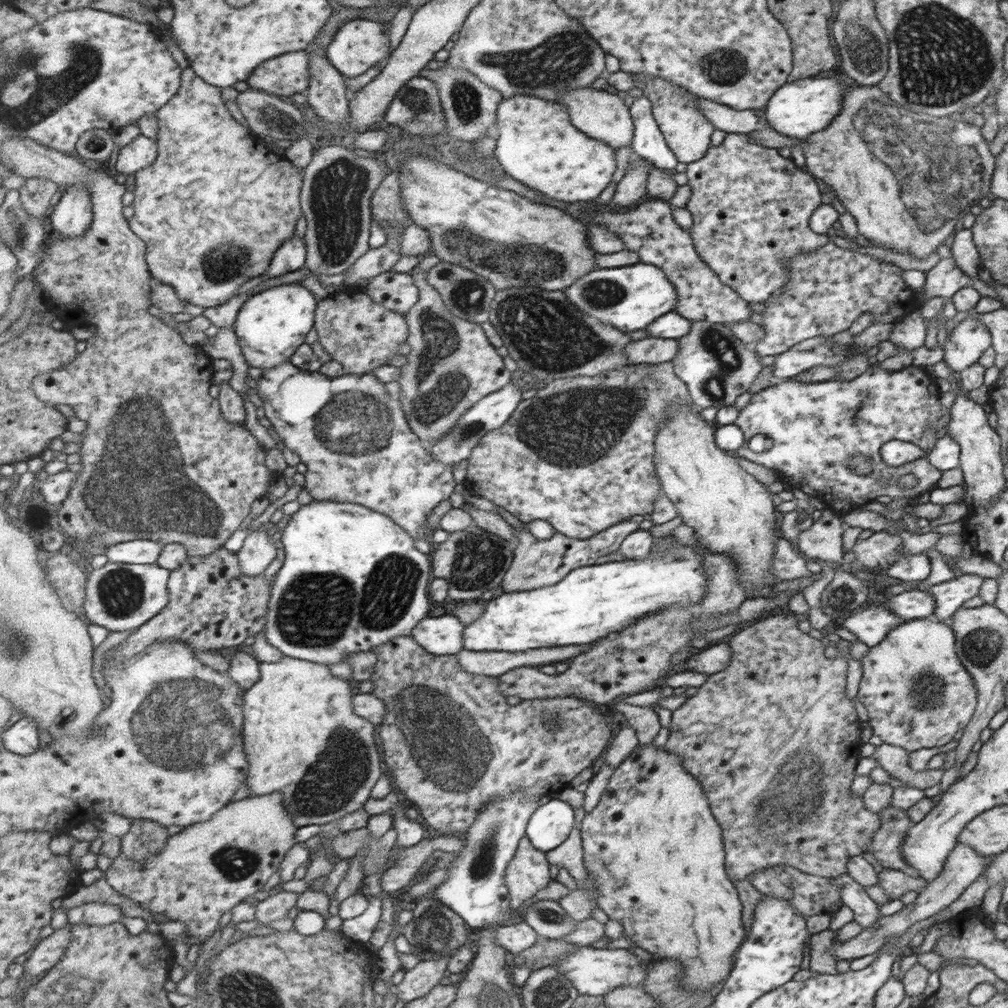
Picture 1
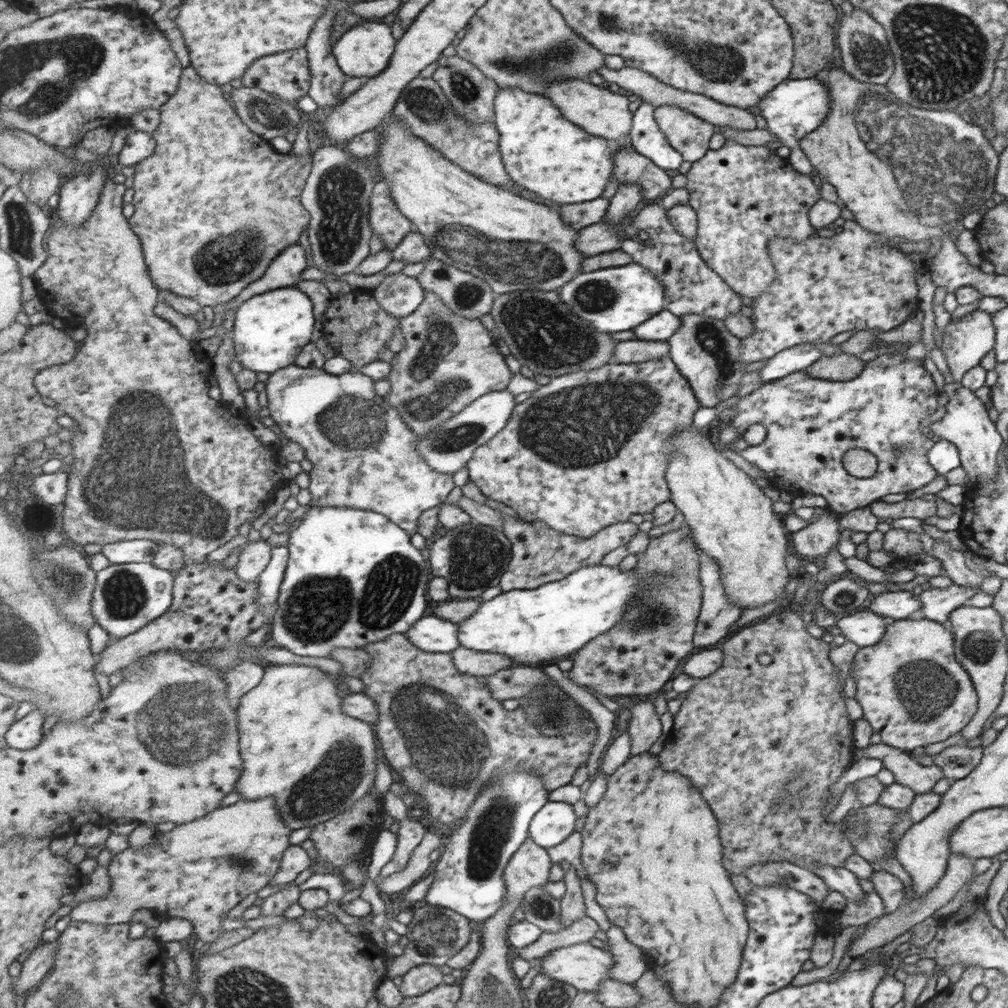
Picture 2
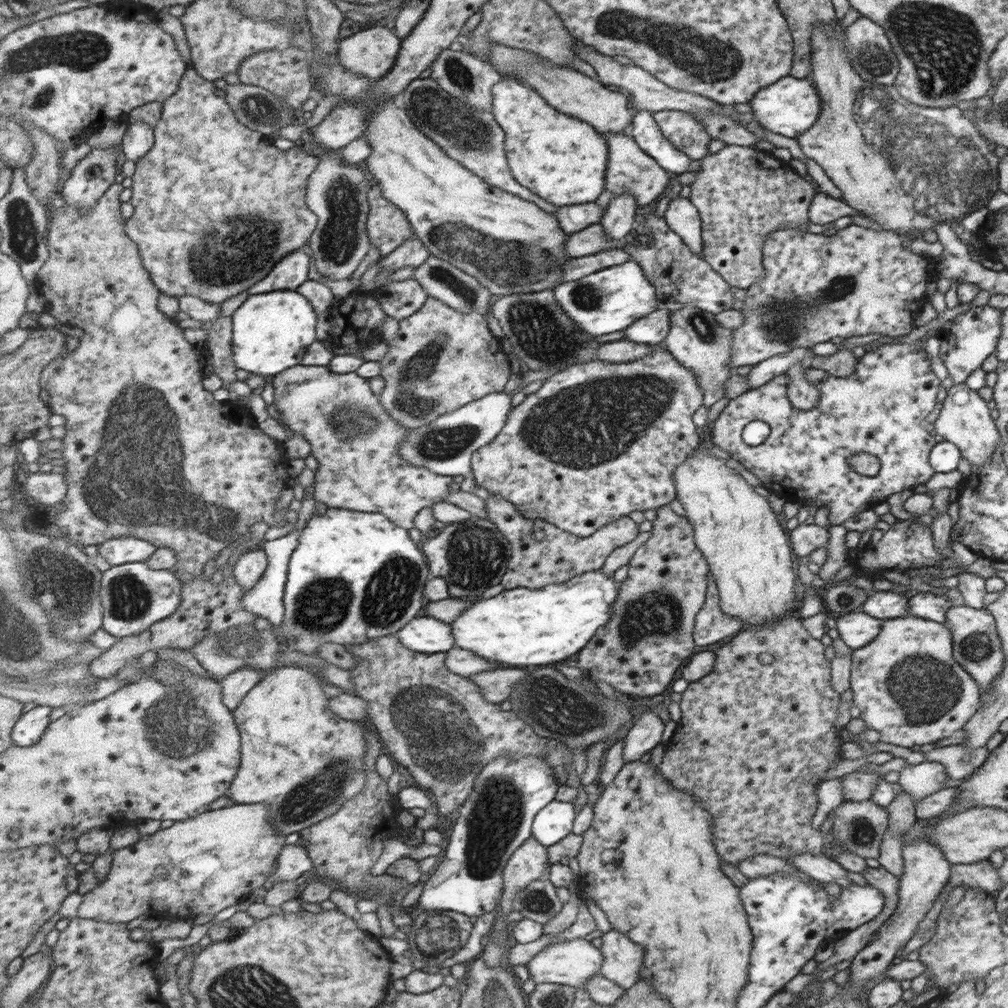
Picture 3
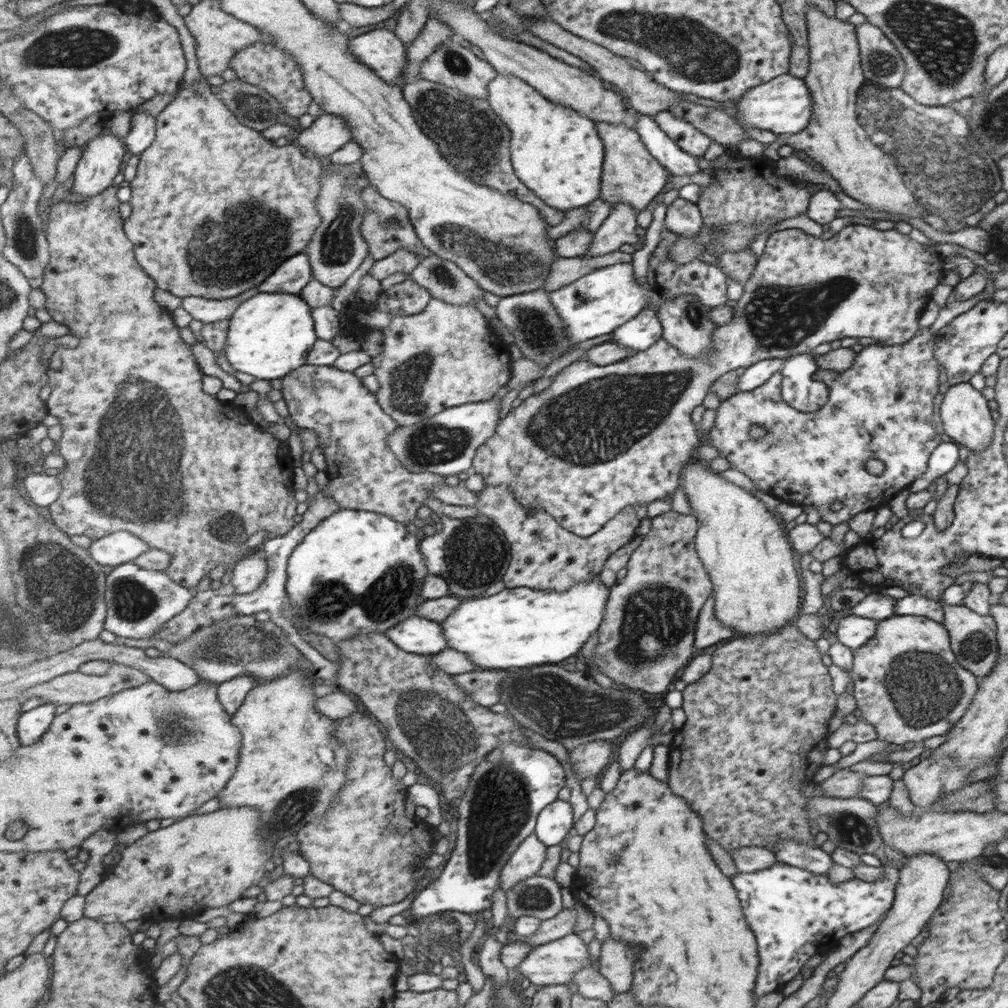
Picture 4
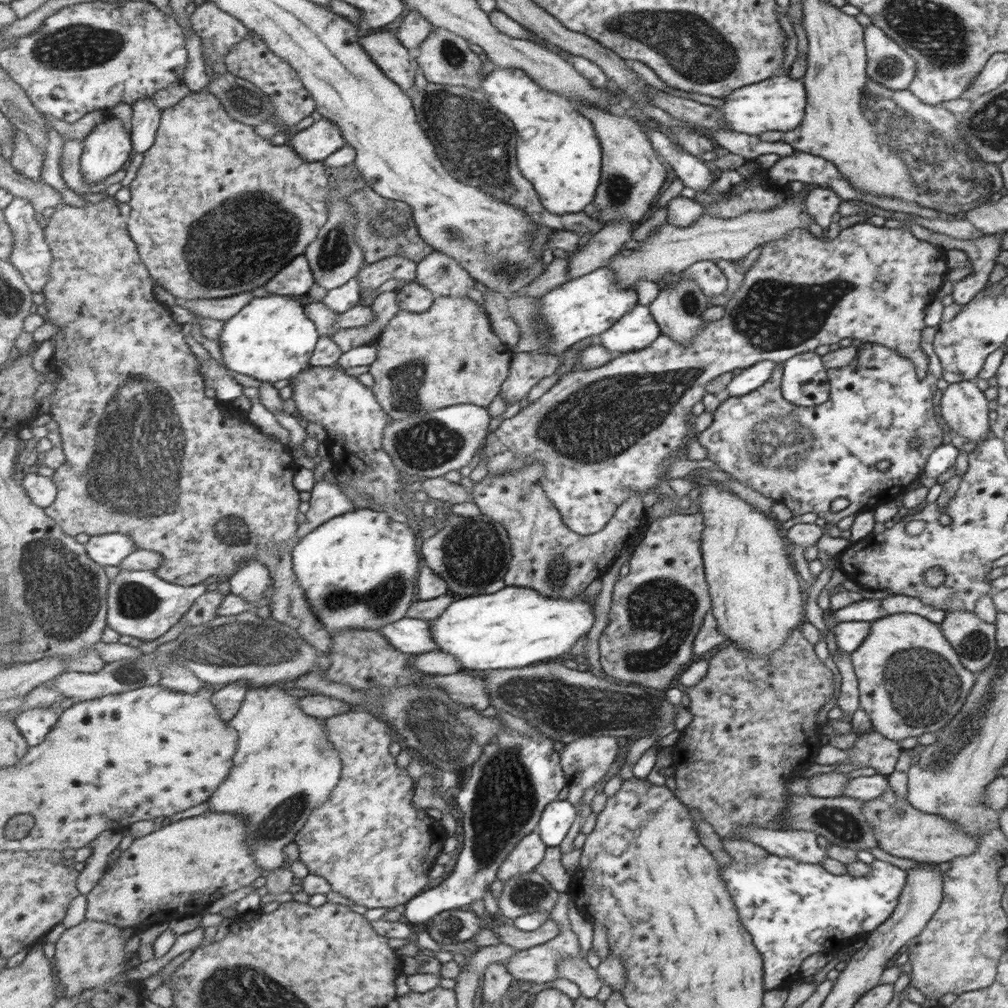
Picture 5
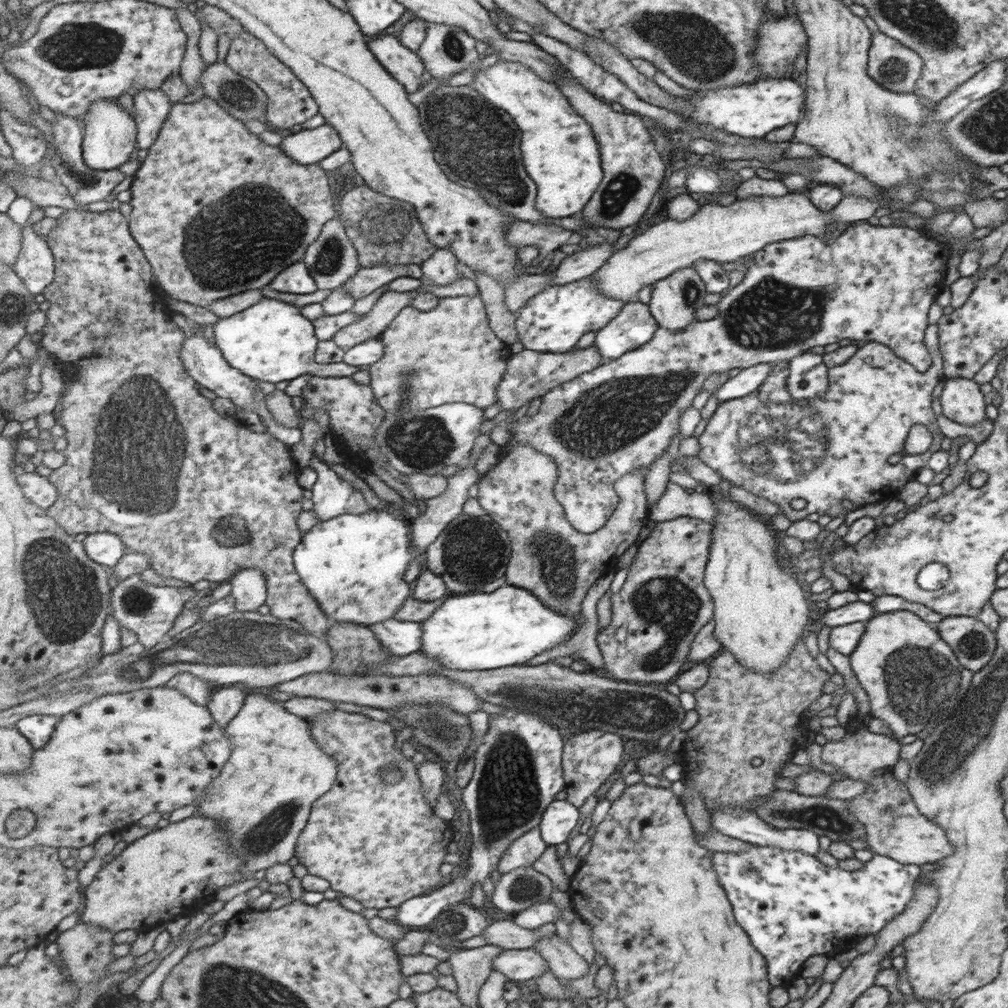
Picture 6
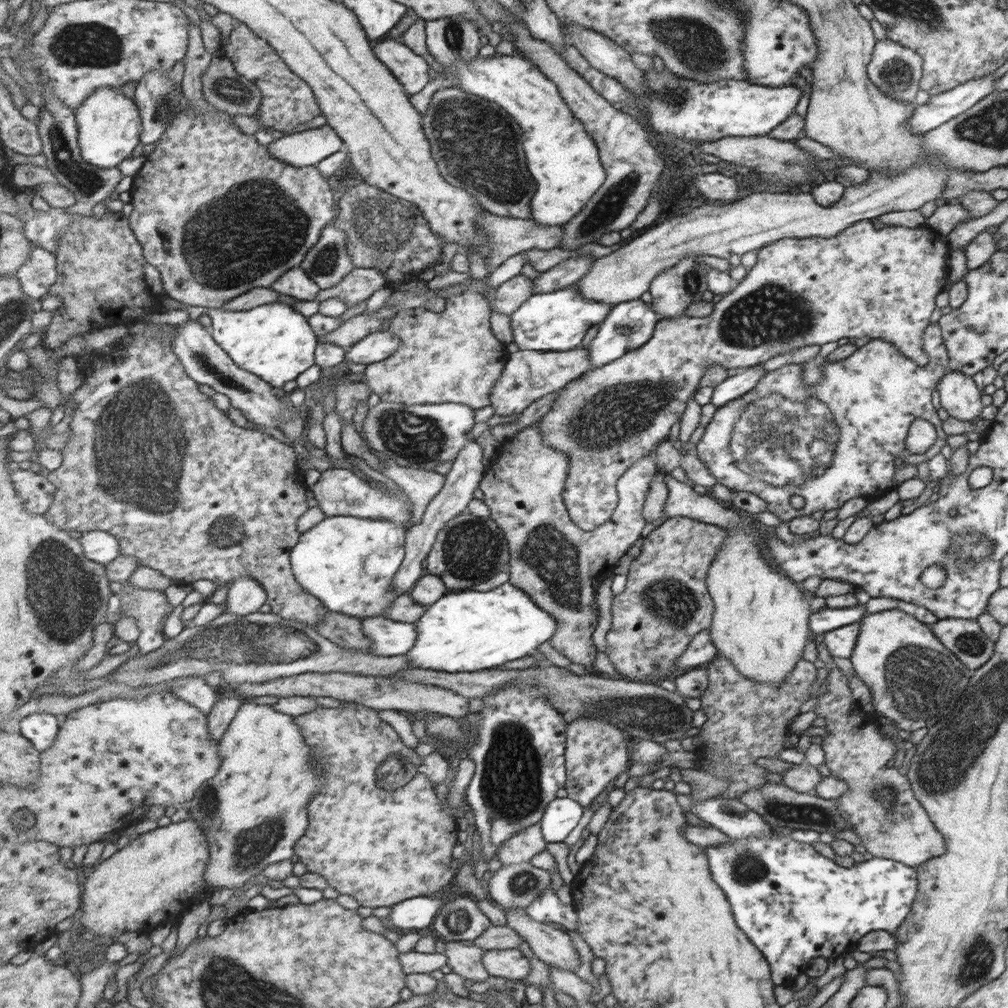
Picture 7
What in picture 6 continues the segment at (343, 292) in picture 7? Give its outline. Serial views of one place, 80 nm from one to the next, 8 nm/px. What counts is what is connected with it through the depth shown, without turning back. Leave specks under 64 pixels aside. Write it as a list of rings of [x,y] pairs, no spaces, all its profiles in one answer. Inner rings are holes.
[[[387,263],[371,268],[361,268],[359,272],[346,282],[344,286],[346,292],[349,291],[357,300],[373,294],[377,288],[393,282],[395,278],[410,276],[420,279],[423,276],[421,265],[397,265],[391,266]]]

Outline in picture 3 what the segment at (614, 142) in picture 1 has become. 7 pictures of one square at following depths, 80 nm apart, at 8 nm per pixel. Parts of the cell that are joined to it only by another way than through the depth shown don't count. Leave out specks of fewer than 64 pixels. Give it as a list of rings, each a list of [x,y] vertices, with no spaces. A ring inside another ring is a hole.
[[[494,44],[491,62],[493,66],[497,66],[501,74],[513,76],[536,89],[551,106],[562,111],[563,114],[588,122],[600,135],[607,132],[622,132],[632,118],[625,93],[604,86],[586,73],[578,72],[568,66],[559,66],[534,52],[519,50],[504,44]]]

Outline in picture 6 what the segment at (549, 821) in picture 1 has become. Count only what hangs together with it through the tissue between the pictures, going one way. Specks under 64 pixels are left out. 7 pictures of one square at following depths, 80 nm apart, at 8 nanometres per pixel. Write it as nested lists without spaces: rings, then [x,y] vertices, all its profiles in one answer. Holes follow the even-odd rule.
[[[555,800],[543,816],[542,837],[548,846],[557,846],[570,840],[571,832],[579,822],[579,808],[567,800]]]

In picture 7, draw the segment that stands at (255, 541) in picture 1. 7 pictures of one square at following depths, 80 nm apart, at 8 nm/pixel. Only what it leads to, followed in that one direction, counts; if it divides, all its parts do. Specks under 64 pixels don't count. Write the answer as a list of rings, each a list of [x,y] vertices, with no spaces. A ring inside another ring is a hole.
[[[243,575],[229,586],[226,602],[227,612],[244,617],[261,610],[268,602],[268,592],[257,579]]]

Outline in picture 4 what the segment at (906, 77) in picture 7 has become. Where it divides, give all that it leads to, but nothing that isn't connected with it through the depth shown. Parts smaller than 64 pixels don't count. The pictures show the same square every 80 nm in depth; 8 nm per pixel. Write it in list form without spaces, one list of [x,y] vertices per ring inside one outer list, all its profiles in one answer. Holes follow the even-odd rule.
[[[870,22],[854,26],[863,74],[878,85],[897,88],[904,75],[904,62],[891,41]]]

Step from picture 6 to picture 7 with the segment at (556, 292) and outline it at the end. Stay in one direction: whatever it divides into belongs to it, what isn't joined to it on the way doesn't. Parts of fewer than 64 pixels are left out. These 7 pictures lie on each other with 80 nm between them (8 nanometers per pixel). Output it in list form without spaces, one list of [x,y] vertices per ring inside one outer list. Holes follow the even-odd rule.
[[[577,285],[561,290],[534,293],[525,304],[511,316],[514,341],[521,351],[563,353],[577,349],[591,326],[602,325],[612,305],[586,299]]]

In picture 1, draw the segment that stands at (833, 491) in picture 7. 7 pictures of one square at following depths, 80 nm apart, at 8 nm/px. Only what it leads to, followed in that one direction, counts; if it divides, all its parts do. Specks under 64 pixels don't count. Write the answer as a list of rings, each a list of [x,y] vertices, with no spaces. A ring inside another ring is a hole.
[[[876,362],[873,365],[868,365],[868,367],[861,374],[859,374],[859,376],[856,376],[855,378],[852,378],[851,380],[848,380],[848,381],[831,379],[831,380],[826,380],[825,382],[807,382],[807,383],[805,383],[805,382],[797,382],[794,379],[787,378],[785,380],[776,381],[775,384],[768,386],[767,388],[764,388],[763,390],[760,390],[759,392],[752,393],[749,403],[747,403],[747,405],[745,405],[745,407],[743,407],[743,409],[741,409],[737,413],[736,419],[733,420],[733,422],[732,422],[732,424],[735,425],[737,428],[739,428],[739,430],[742,432],[743,438],[745,440],[745,442],[735,451],[735,453],[737,454],[737,456],[739,456],[739,457],[741,457],[747,461],[753,462],[757,465],[761,465],[767,469],[779,471],[778,480],[780,480],[786,487],[795,486],[795,485],[797,485],[797,486],[807,485],[808,487],[813,488],[813,490],[816,492],[817,496],[824,503],[826,500],[853,500],[853,502],[835,502],[835,504],[831,504],[831,503],[826,504],[827,508],[829,510],[832,510],[832,511],[838,511],[838,512],[846,513],[846,512],[851,511],[855,508],[859,508],[859,506],[867,503],[867,500],[871,500],[871,498],[875,498],[875,496],[883,496],[883,495],[889,496],[889,498],[891,498],[891,499],[909,497],[909,500],[913,501],[920,494],[923,494],[924,492],[927,492],[933,488],[936,488],[936,482],[937,482],[937,480],[939,480],[941,471],[935,470],[935,468],[933,468],[933,466],[931,466],[931,464],[929,464],[929,462],[927,462],[927,458],[925,458],[925,456],[932,448],[934,448],[935,440],[937,440],[937,436],[935,436],[935,424],[937,424],[937,420],[939,420],[939,398],[937,398],[937,386],[935,386],[935,382],[933,382],[933,380],[931,380],[931,378],[929,378],[929,376],[927,376],[927,374],[925,374],[925,372],[923,372],[923,370],[921,370],[921,367],[915,368],[915,366],[913,366],[913,365],[908,365],[906,367],[903,367],[902,369],[899,369],[898,371],[884,371],[883,369],[879,369],[879,367],[877,367],[878,364],[879,364],[879,362]],[[755,434],[763,434],[767,438],[770,438],[771,442],[773,443],[771,449],[769,449],[768,451],[765,451],[763,453],[755,453],[755,452],[748,450],[747,441],[749,440],[749,438],[751,436],[755,436]],[[888,440],[901,440],[901,442],[911,442],[911,444],[915,444],[915,446],[918,446],[923,451],[923,455],[921,456],[921,458],[917,458],[917,460],[913,460],[912,462],[907,462],[907,464],[903,464],[902,466],[897,466],[896,468],[892,468],[891,466],[887,466],[881,460],[881,456],[879,456],[879,447],[881,446],[881,444],[883,444],[884,442],[887,442]],[[856,454],[864,454],[865,456],[869,456],[869,461],[871,461],[871,469],[873,469],[873,470],[870,470],[867,474],[864,474],[864,475],[858,475],[857,473],[854,473],[852,470],[849,470],[849,468],[847,468],[847,459],[849,459],[849,456],[855,456]],[[904,474],[913,474],[913,476],[917,479],[917,483],[915,484],[915,486],[913,488],[907,489],[907,490],[902,490],[897,486],[883,486],[882,482],[877,482],[877,480],[879,480],[879,478],[885,478],[885,480],[889,480],[889,484],[896,484],[895,480],[897,480],[897,478],[899,478],[899,476],[903,476]]]

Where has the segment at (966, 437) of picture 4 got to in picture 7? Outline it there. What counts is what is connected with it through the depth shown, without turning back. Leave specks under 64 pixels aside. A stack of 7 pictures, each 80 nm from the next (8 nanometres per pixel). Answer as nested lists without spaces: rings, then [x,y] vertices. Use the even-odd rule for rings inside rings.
[[[947,370],[937,389],[940,407],[951,418],[973,420],[981,412],[981,394],[971,376]]]

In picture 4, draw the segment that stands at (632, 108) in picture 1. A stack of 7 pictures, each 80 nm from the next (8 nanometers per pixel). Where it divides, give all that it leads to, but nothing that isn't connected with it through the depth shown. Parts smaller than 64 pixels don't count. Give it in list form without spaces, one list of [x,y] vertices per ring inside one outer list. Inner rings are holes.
[[[640,115],[635,123],[635,130],[650,151],[662,166],[671,171],[672,175],[683,176],[699,172],[698,157],[679,150],[678,145],[658,126],[652,116]]]

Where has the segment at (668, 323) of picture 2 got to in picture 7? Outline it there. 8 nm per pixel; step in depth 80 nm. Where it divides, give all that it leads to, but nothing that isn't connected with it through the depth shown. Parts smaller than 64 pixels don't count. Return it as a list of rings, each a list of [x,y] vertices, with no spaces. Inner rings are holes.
[[[640,298],[612,305],[612,309],[607,313],[607,318],[603,320],[602,325],[599,325],[594,339],[585,348],[590,354],[593,368],[609,364],[609,362],[625,356],[630,350],[641,348],[653,336],[658,322],[659,319],[651,306],[645,304]]]

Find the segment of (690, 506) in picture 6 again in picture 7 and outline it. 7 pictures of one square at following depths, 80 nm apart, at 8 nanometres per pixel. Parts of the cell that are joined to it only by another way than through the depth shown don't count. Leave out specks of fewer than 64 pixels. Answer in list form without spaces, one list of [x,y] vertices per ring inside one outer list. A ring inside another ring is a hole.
[[[668,473],[664,483],[668,493],[663,504],[663,518],[689,517],[723,529],[741,524],[735,509],[721,506],[711,495],[695,493],[689,485],[673,479]]]

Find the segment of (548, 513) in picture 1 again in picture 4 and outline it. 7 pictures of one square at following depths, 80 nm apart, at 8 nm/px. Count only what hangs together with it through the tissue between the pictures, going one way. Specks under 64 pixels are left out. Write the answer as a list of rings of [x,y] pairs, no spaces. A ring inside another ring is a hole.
[[[855,224],[846,226],[835,235],[824,235],[819,238],[806,234],[795,228],[779,230],[771,233],[764,242],[765,249],[755,265],[754,272],[747,282],[743,284],[743,293],[735,301],[733,317],[727,324],[719,327],[715,326],[712,340],[712,350],[701,357],[687,358],[678,349],[668,343],[666,339],[660,338],[655,341],[649,349],[636,351],[623,360],[618,360],[607,366],[597,366],[594,362],[580,359],[562,369],[554,377],[552,383],[540,393],[527,397],[522,403],[512,409],[504,419],[500,421],[497,432],[481,449],[478,450],[474,460],[473,471],[482,476],[484,485],[488,486],[510,486],[517,495],[517,499],[523,507],[530,507],[530,510],[547,510],[557,519],[557,522],[566,527],[567,530],[587,538],[597,533],[603,525],[611,518],[617,516],[619,512],[628,506],[648,504],[653,500],[669,500],[667,496],[672,496],[677,482],[677,474],[681,466],[691,458],[693,448],[697,446],[697,430],[689,418],[691,410],[705,400],[709,394],[709,386],[722,374],[729,373],[735,368],[747,368],[756,362],[765,359],[786,359],[797,354],[810,353],[815,346],[822,342],[833,342],[841,338],[874,338],[879,342],[886,342],[889,346],[905,345],[917,334],[917,318],[923,310],[923,306],[929,300],[931,288],[937,286],[937,280],[941,278],[941,258],[931,252],[925,252],[925,248],[917,242],[911,242],[909,237],[901,236],[891,230],[876,230],[871,226],[861,226]]]

